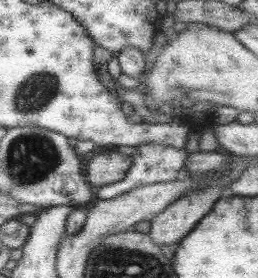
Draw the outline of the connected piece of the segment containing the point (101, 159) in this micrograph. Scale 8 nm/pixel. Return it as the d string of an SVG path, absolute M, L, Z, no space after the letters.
M106 151L103 154L94 155L86 165L85 178L92 187L102 187L116 184L124 179L128 169L130 169L130 156Z

